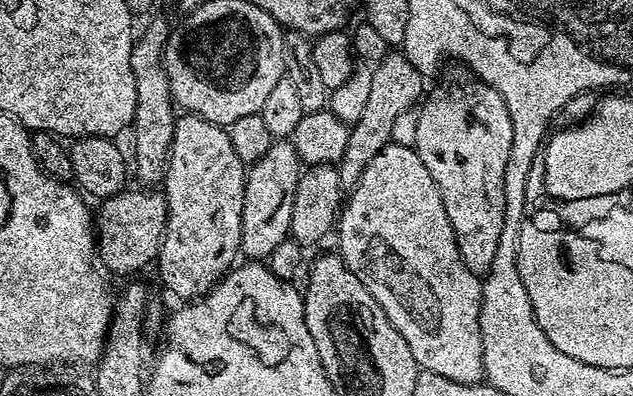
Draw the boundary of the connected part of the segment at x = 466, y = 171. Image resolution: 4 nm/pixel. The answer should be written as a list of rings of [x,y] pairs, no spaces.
[[[472,74],[464,75],[450,84],[439,85],[430,96],[428,93],[424,97],[417,125],[413,128],[411,144],[423,166],[427,166],[443,198],[443,206],[447,210],[447,218],[451,218],[463,262],[472,272],[487,274],[491,270],[491,262],[495,262],[495,250],[499,250],[499,234],[503,234],[503,178],[507,174],[507,158],[511,158],[511,114],[507,114],[503,98],[490,84],[484,84]]]

